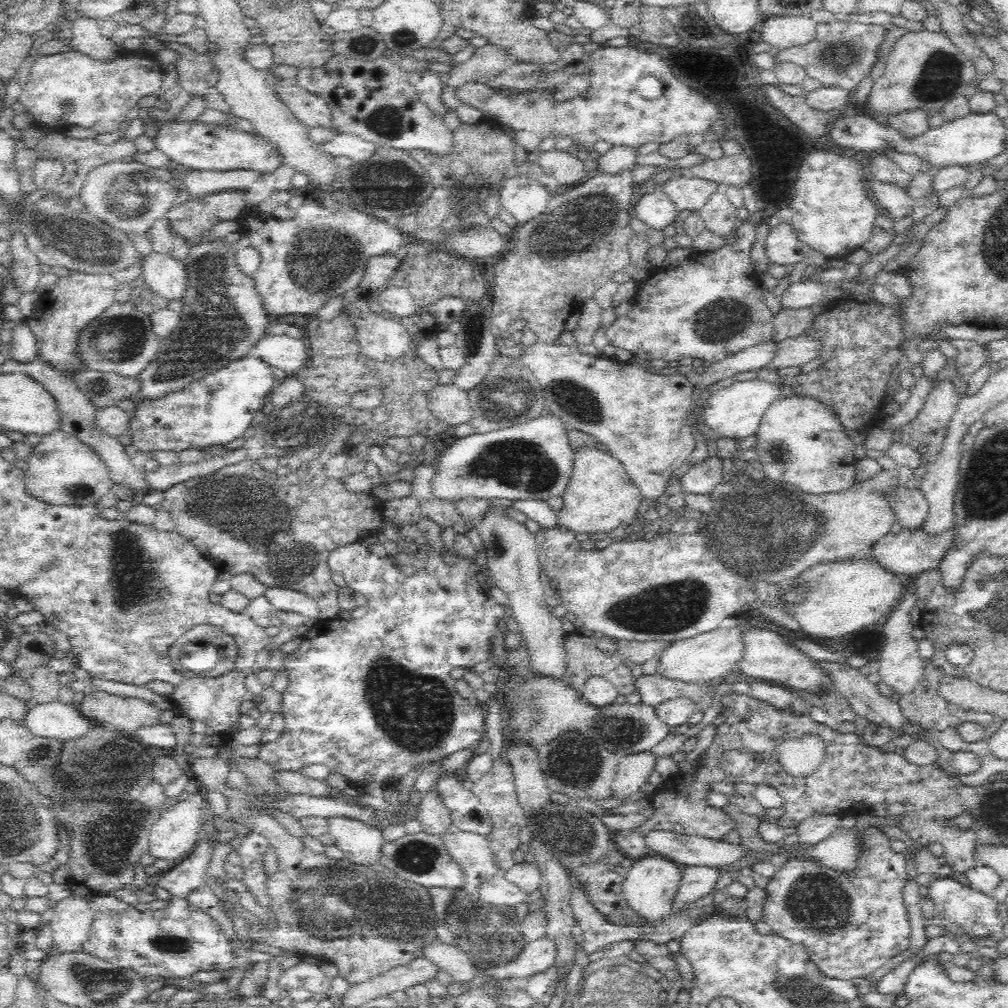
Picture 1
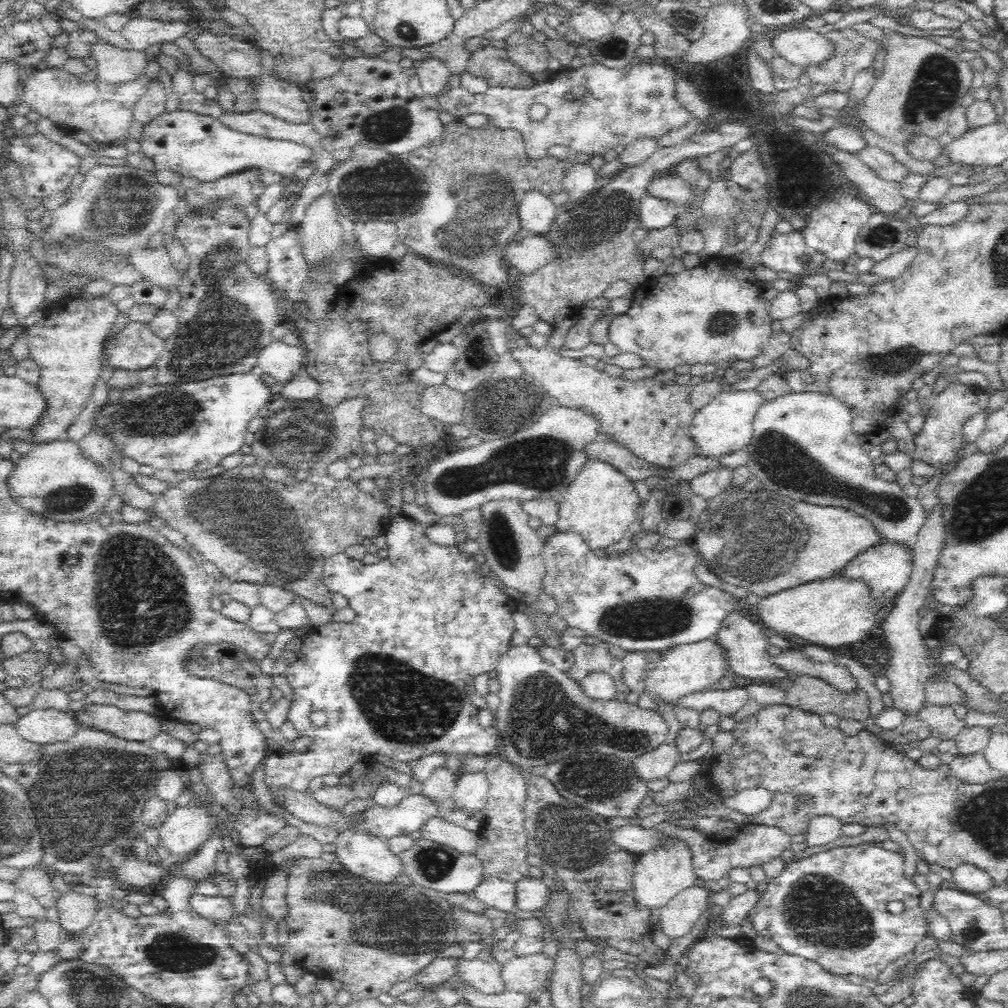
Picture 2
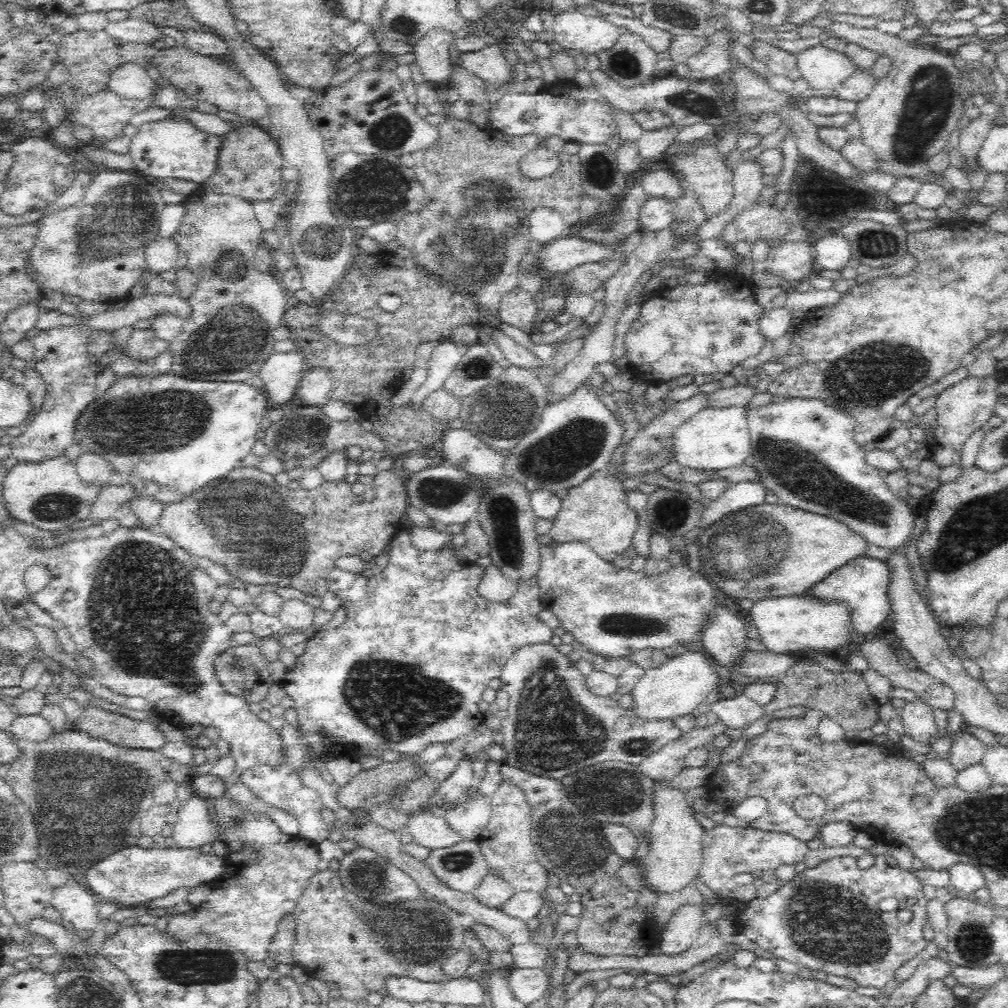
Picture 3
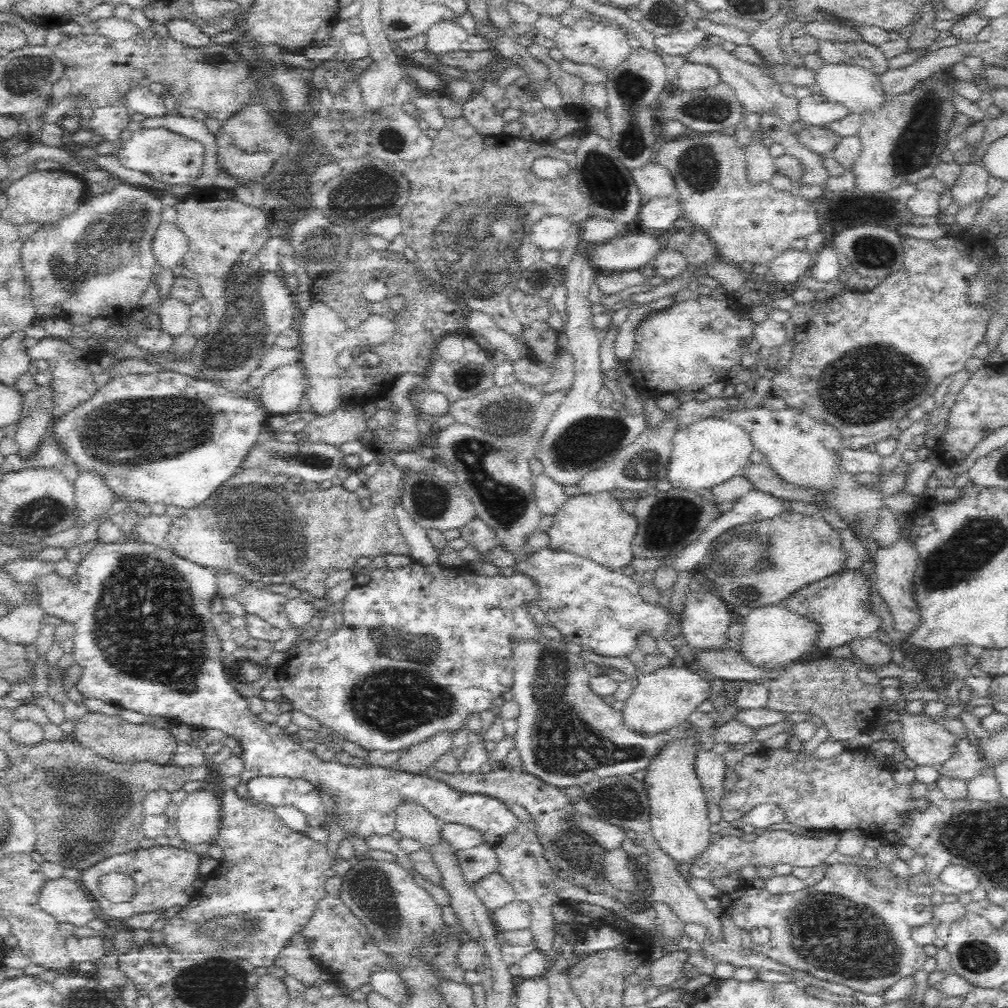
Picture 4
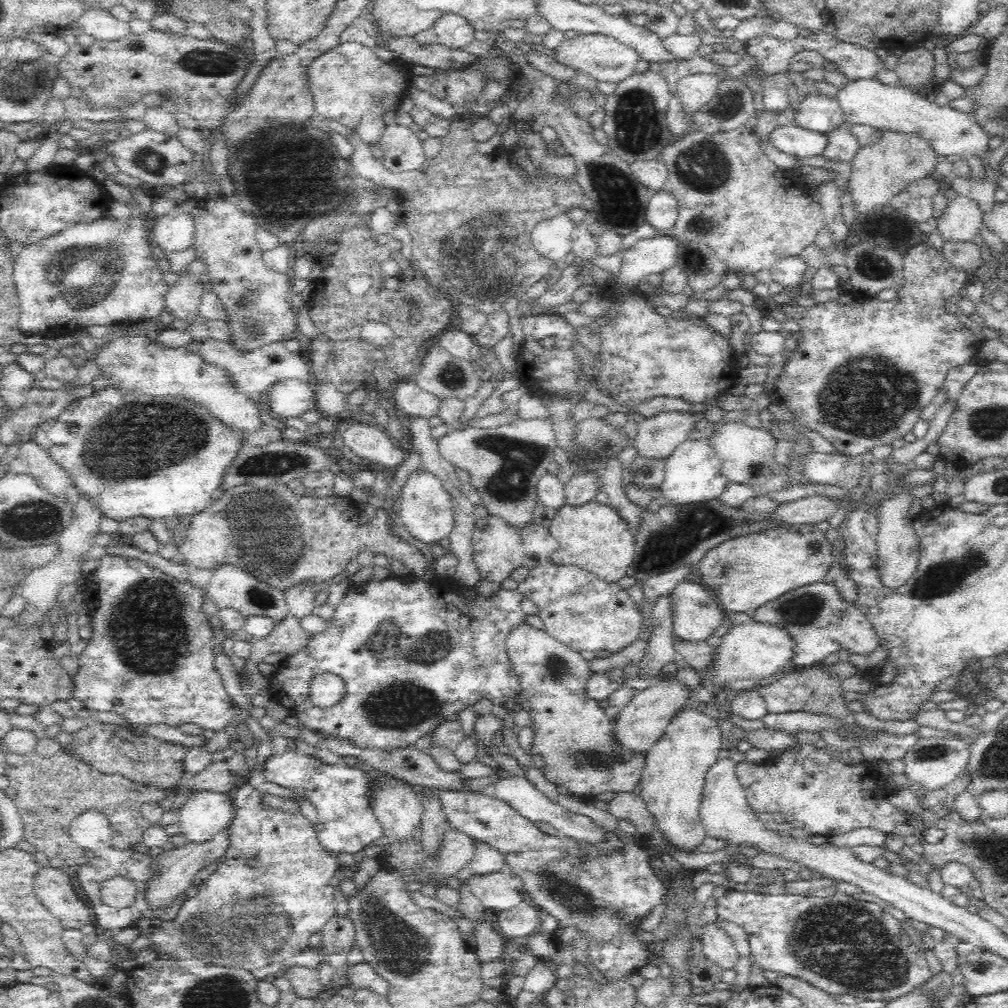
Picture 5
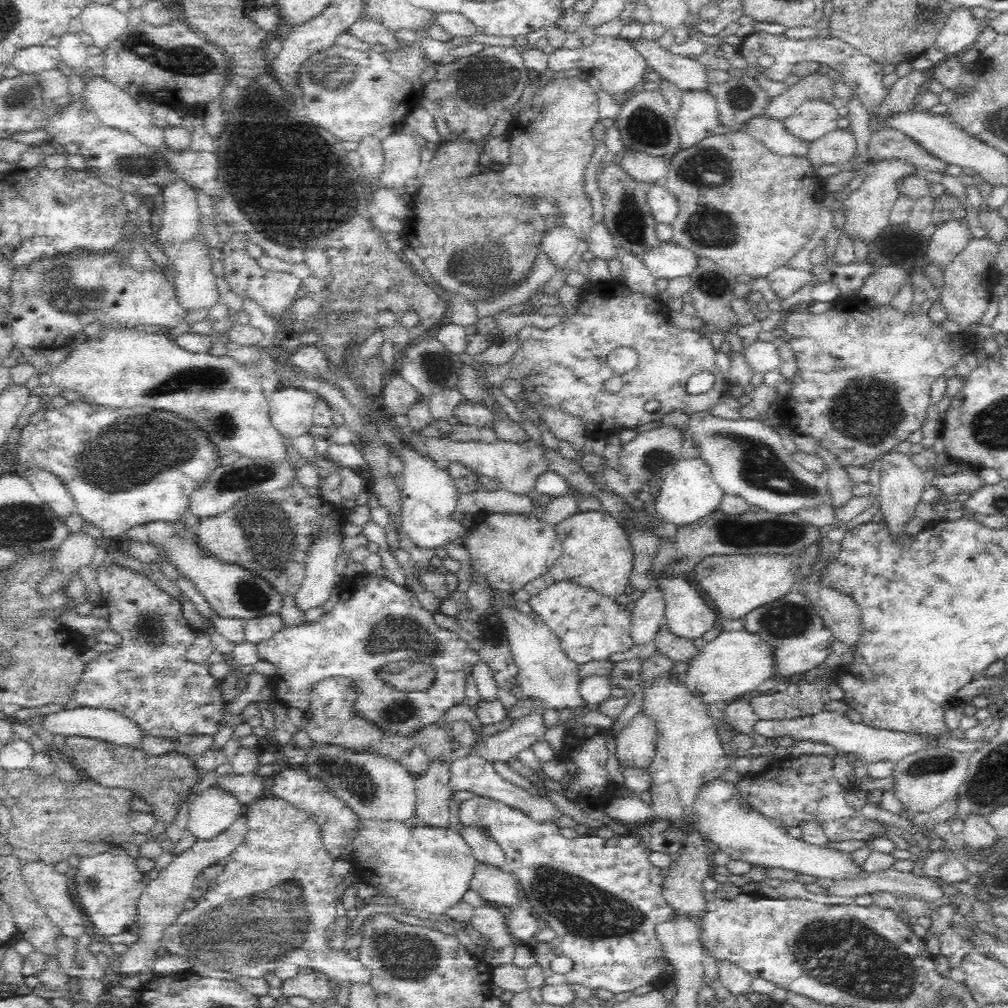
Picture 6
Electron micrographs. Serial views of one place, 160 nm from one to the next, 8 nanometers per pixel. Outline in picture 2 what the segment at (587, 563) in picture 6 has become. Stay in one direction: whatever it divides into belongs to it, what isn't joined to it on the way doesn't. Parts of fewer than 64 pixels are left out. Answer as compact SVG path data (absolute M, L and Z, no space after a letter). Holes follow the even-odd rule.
M595 459L586 460L563 494L555 531L576 532L592 551L605 550L629 536L629 528L635 522L640 506L634 481L614 465Z

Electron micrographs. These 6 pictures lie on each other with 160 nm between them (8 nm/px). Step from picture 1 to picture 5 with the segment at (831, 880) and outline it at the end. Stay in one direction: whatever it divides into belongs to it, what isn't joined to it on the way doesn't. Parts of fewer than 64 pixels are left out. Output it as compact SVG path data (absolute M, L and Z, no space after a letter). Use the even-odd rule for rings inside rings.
M722 890L718 893L718 900L715 906L717 910L717 916L719 920L726 920L733 922L739 927L742 927L746 936L748 936L748 942L750 943L750 957L754 964L758 966L762 971L770 971L772 973L785 974L787 976L796 976L806 980L809 984L814 984L814 987L818 987L823 992L828 992L831 996L840 997L842 995L851 995L858 999L868 1001L878 1000L896 1000L898 997L906 996L914 990L918 990L926 982L932 978L931 970L927 964L925 958L925 952L916 947L906 934L906 930L900 926L900 921L896 920L890 912L886 912L884 908L881 908L874 902L866 902L866 900L860 900L857 895L850 894L832 894L832 896L826 896L821 898L814 893L814 896L801 895L801 894L762 894L762 892L746 892L746 891L732 891Z

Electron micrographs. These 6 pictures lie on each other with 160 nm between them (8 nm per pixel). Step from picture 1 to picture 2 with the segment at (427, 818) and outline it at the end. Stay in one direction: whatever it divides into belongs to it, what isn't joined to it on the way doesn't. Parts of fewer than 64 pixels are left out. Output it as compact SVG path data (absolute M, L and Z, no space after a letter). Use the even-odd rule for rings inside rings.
M440 766L430 776L416 786L420 793L427 796L436 807L435 817L445 819L455 807L453 794L458 774L452 774Z

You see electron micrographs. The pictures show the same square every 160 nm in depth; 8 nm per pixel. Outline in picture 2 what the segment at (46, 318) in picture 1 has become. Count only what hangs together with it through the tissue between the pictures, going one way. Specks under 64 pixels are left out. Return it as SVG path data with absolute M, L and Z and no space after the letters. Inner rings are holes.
M104 294L94 295L92 300L62 298L62 302L58 306L47 311L48 322L46 324L38 322L27 330L29 356L36 361L39 368L39 381L36 385L44 393L47 400L47 411L44 412L40 424L30 430L33 444L67 438L67 429L78 418L78 414L84 410L88 398L93 392L94 383L100 376L103 357L102 343L118 316L116 305L110 302Z

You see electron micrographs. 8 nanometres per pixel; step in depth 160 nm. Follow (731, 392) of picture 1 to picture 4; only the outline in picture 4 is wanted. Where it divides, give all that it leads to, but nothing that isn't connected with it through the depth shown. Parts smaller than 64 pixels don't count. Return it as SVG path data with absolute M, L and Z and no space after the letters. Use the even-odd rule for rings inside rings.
M704 417L676 431L667 478L674 490L710 491L712 486L739 475L751 463L753 449L750 435L733 418Z

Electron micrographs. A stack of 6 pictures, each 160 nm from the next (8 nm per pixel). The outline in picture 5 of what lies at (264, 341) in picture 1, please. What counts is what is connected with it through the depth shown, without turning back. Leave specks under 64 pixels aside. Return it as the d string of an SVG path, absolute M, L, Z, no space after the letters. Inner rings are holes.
M298 378L279 380L265 394L267 407L285 418L296 418L314 410L313 385Z

